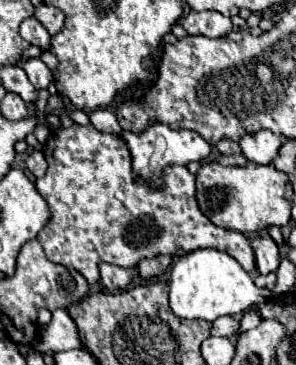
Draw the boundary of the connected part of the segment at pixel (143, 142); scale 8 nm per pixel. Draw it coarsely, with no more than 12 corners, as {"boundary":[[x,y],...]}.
{"boundary":[[163,124],[121,132],[135,172],[161,184],[169,164],[199,162],[211,146]]}

